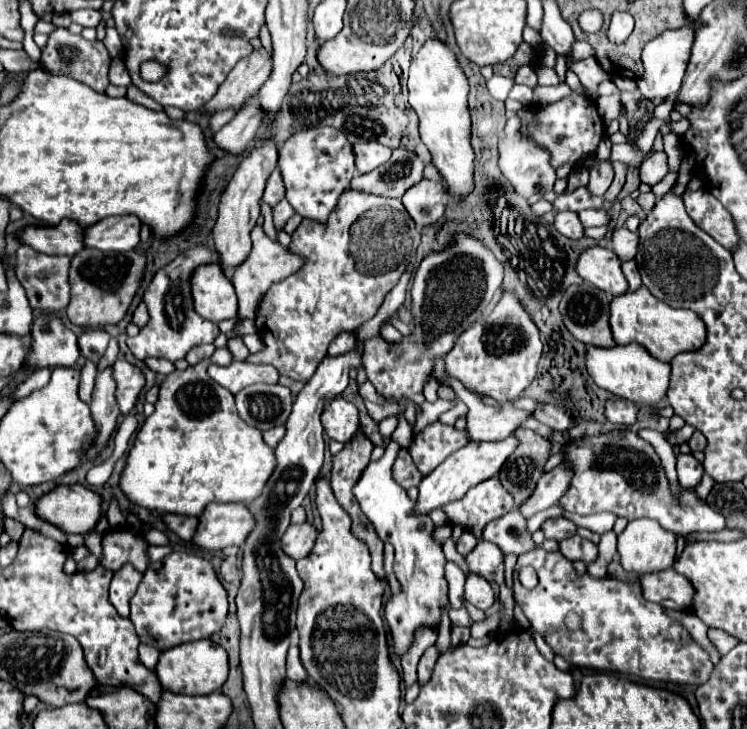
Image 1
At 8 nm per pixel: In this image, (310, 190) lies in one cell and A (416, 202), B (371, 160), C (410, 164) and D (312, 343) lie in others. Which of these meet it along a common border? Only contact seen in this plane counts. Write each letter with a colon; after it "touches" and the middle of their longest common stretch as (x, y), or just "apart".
A: apart
B: touches (354, 158)
C: touches (350, 181)
D: touches (329, 214)

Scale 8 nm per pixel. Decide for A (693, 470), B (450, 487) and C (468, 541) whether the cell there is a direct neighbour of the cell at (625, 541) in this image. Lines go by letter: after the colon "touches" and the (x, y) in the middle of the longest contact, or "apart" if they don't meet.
A: apart
B: apart
C: apart

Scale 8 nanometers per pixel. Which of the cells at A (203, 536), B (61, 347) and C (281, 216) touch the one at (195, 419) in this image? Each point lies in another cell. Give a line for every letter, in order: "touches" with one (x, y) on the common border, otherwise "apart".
A: touches (219, 502)
B: apart
C: apart

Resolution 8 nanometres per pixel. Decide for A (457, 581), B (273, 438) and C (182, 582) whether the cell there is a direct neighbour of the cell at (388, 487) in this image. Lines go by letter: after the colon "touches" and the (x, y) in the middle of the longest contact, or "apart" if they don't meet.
A: touches (447, 584)
B: apart
C: apart

